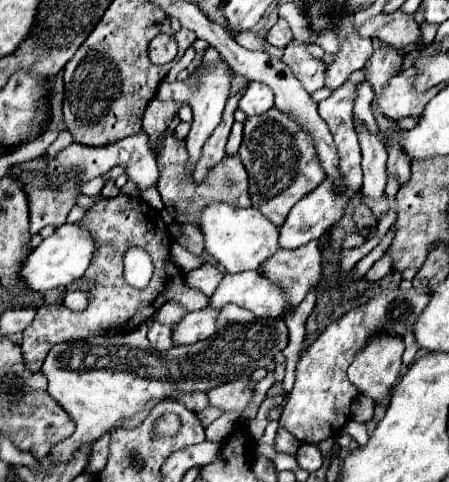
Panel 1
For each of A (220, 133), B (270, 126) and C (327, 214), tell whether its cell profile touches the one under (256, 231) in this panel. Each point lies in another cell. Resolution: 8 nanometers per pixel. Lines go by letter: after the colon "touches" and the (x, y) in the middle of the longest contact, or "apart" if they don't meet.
A: apart
B: touches (265, 216)
C: touches (278, 237)

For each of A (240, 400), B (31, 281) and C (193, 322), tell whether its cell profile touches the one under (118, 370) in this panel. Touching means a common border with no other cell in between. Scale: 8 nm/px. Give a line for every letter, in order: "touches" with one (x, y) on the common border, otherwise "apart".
A: touches (229, 381)
B: apart
C: touches (203, 339)

